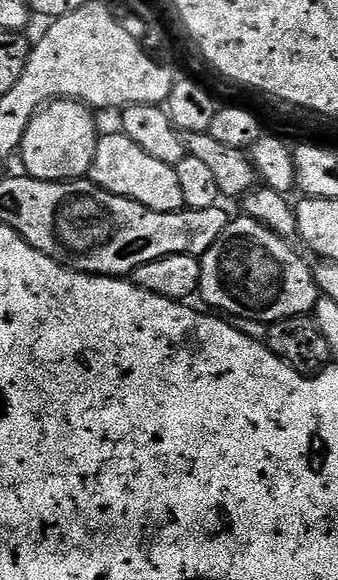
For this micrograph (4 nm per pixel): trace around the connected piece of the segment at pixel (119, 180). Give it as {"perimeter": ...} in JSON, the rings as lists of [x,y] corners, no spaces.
{"perimeter":[[[121,133],[103,134],[99,138],[88,177],[100,189],[128,197],[153,211],[172,213],[186,207],[184,192],[180,189],[180,180],[176,178],[174,169],[164,165],[164,161],[156,161],[156,157],[144,153],[136,141]]]}

